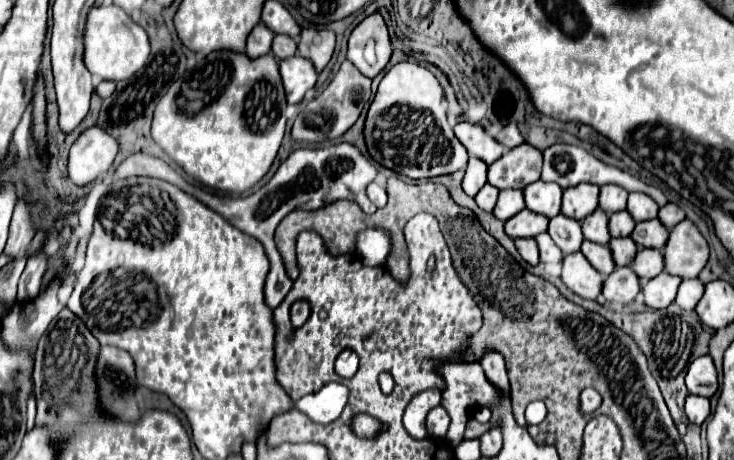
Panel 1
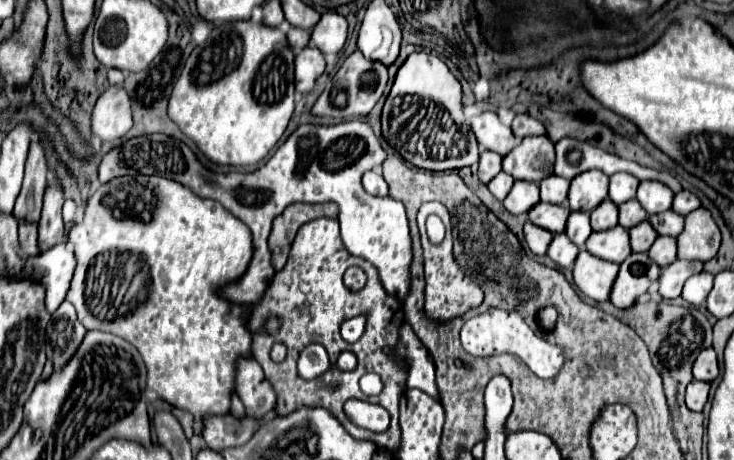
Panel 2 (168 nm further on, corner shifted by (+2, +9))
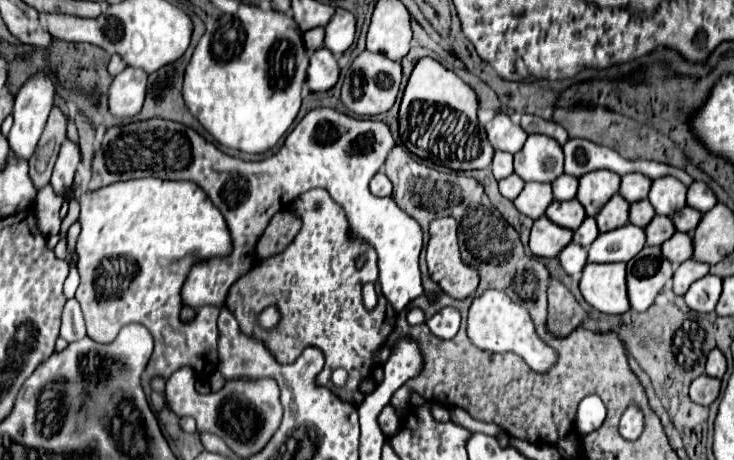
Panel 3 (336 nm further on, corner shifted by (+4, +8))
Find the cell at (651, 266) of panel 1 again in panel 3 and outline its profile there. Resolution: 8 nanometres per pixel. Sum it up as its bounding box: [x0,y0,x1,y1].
[661,232,693,266]

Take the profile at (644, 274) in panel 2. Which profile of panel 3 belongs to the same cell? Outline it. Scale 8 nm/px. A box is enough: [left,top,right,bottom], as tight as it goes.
[627,246,673,310]

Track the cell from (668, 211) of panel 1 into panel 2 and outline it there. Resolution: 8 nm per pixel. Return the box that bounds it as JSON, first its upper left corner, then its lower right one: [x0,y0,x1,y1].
[673,191,699,215]

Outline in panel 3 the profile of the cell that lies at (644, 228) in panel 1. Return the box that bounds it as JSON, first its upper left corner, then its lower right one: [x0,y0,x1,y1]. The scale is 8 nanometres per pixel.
[673,206,703,232]

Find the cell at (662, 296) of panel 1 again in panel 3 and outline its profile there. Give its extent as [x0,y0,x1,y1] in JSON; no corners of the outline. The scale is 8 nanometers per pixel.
[673,260,709,294]

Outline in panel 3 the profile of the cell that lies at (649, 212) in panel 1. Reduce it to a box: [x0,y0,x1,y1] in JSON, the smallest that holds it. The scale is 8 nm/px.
[649,176,687,216]

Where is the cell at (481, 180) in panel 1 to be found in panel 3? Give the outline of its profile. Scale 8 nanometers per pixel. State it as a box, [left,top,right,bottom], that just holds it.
[491,152,513,180]

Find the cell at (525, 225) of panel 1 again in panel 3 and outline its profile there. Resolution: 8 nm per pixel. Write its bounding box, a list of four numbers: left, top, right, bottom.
[547,200,587,230]

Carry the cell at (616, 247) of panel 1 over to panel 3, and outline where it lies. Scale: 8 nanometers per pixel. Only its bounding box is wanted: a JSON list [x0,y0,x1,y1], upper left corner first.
[645,216,677,246]

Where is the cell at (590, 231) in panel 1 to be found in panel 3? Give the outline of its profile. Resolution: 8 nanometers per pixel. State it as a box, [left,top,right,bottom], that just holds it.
[597,194,629,232]

